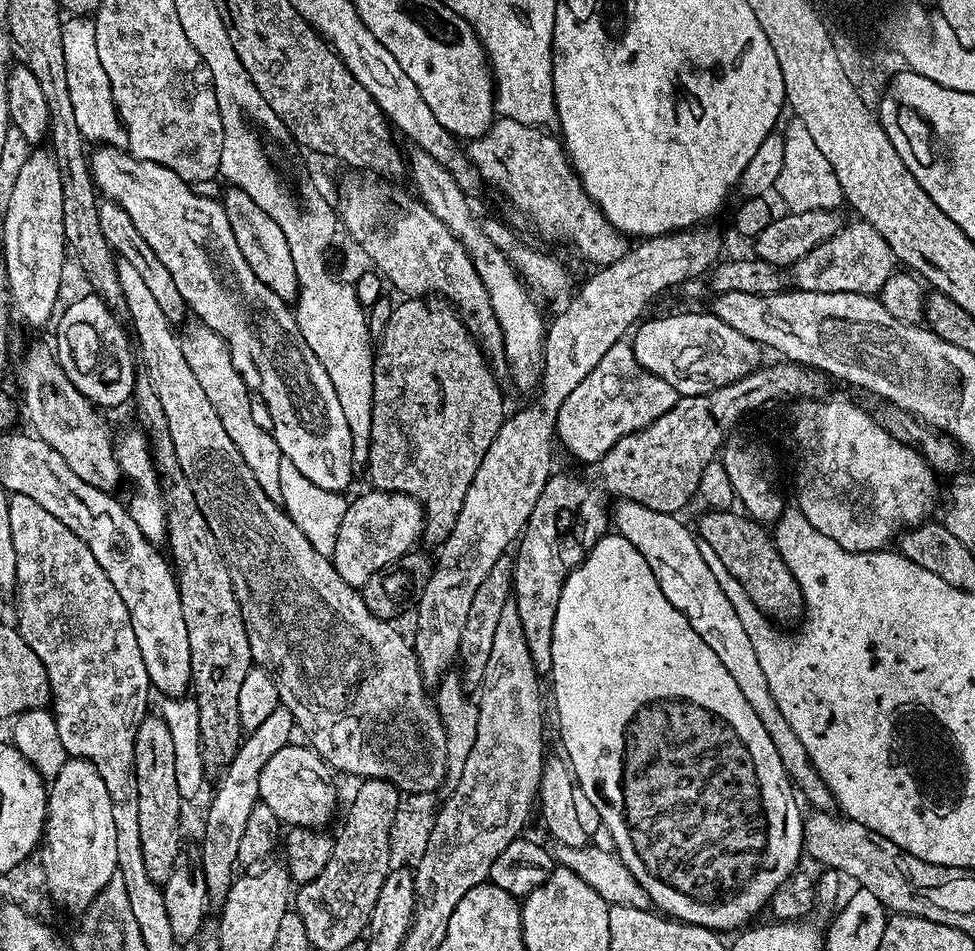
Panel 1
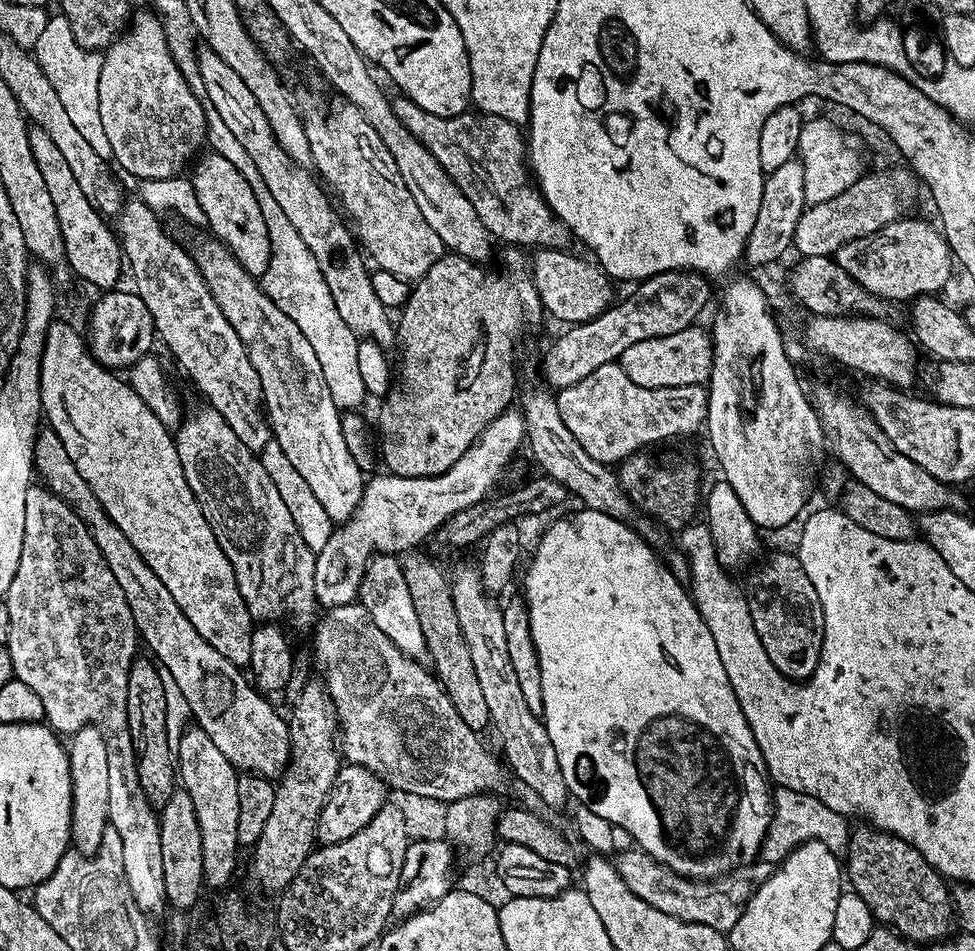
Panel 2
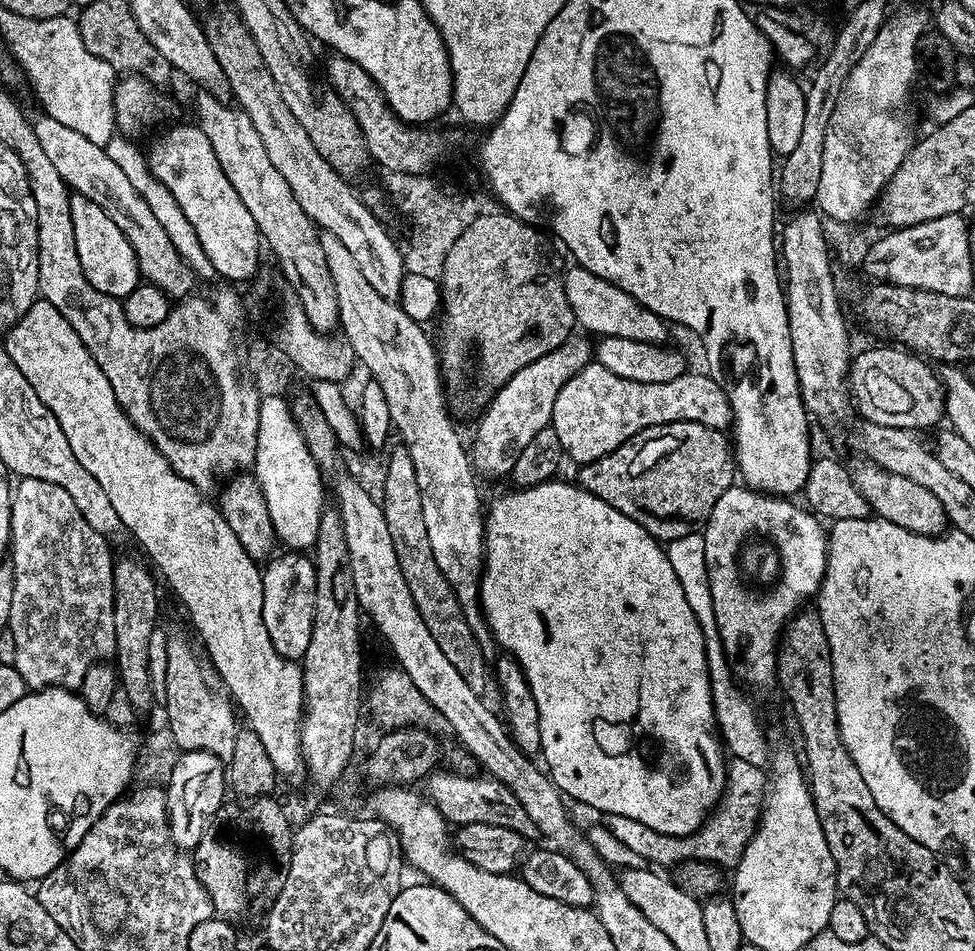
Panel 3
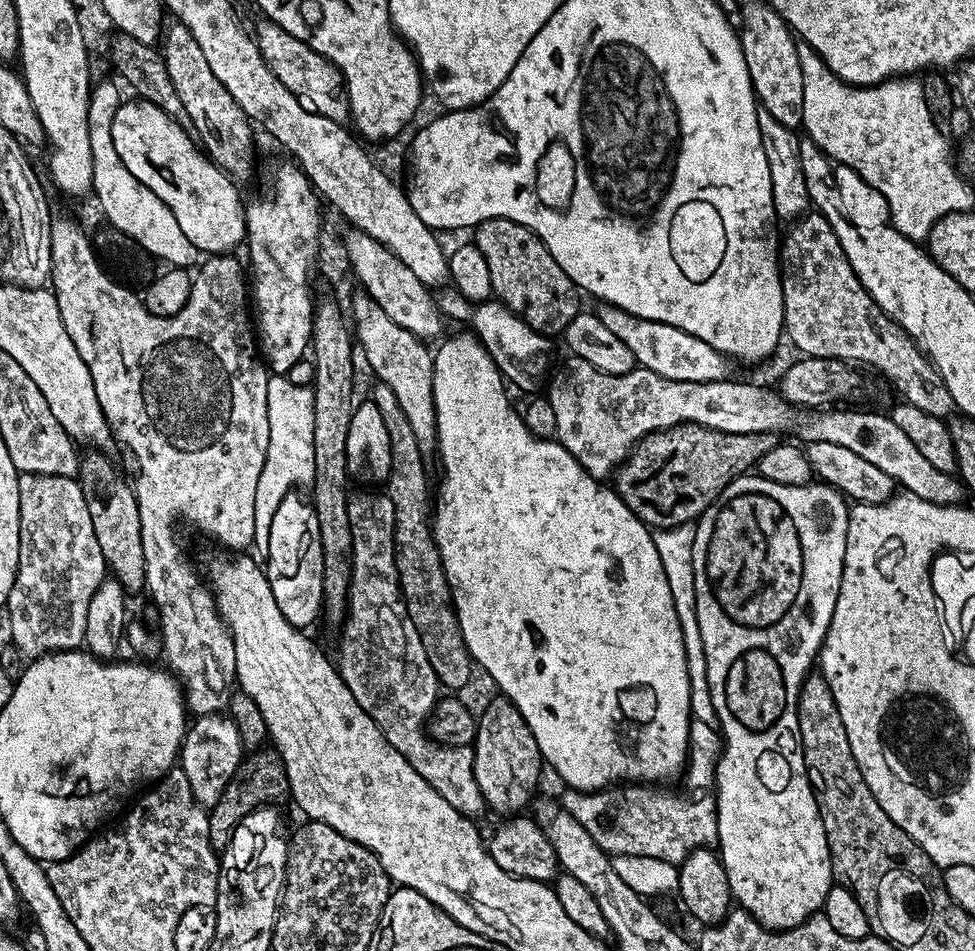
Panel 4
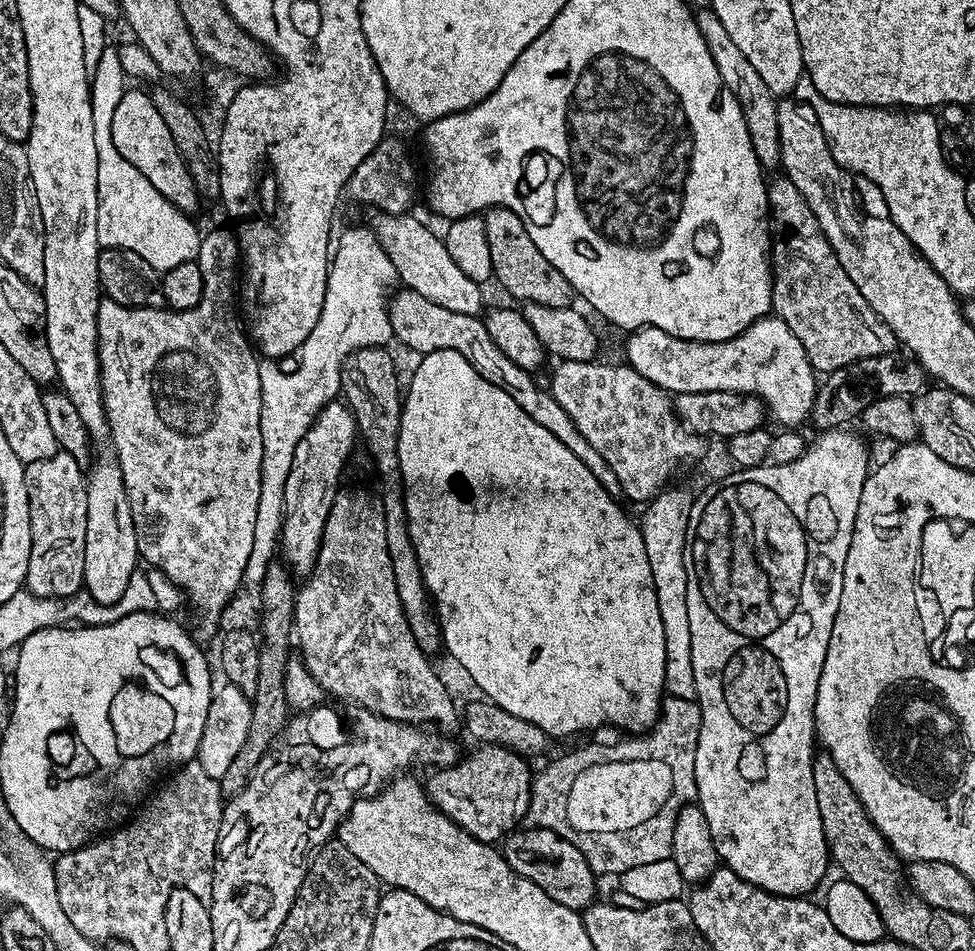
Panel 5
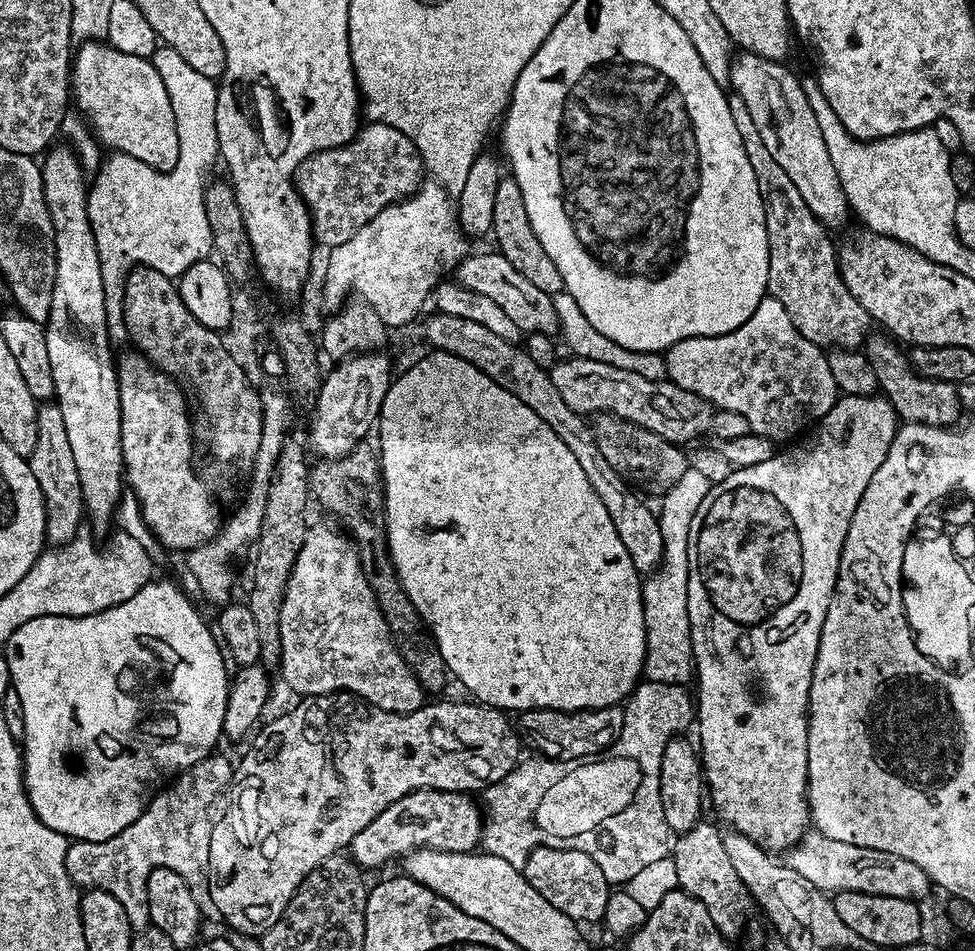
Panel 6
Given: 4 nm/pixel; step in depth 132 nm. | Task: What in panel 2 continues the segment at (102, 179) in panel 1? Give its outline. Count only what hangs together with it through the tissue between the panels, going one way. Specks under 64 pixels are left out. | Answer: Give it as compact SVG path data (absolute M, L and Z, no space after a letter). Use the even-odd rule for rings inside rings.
M207 239L195 250L194 259L210 294L214 294L214 302L218 302L230 326L242 338L246 354L250 354L250 362L258 370L262 407L274 442L282 446L290 466L302 474L302 482L314 490L314 498L322 502L328 517L334 522L346 521L363 496L366 476L346 450L340 425L342 412L330 396L322 365L305 335L263 292L257 277L250 275L219 240Z

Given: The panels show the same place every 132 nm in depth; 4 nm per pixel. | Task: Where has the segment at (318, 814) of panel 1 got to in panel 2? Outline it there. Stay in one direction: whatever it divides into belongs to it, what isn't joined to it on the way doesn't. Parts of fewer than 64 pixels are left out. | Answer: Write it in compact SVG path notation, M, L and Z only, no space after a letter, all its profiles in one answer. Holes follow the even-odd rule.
M45 427L36 434L34 468L39 479L40 476L44 479L41 481L46 487L62 497L84 519L102 558L106 558L114 578L118 578L122 594L126 594L143 647L145 644L153 652L151 655L157 665L170 670L175 685L189 703L195 727L206 730L210 742L214 742L214 746L218 746L218 750L222 750L222 754L226 754L241 773L279 777L288 767L292 754L287 719L276 713L275 706L268 701L271 699L253 687L249 677L240 673L243 671L237 664L218 654L218 650L214 650L214 646L210 646L210 642L190 626L190 618L182 614L170 590L162 586L162 578L146 566L142 554L130 546L130 538L126 538L126 534L122 534L122 530L118 530L116 523L108 517L86 478L78 474L74 462L70 462L70 454L66 454L66 446L62 446L62 438L58 438L53 428Z

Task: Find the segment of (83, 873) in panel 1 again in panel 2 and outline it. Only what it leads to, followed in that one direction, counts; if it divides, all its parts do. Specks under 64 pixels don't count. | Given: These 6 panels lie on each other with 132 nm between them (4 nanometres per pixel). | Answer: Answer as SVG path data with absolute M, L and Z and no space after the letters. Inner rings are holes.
M93 724L71 733L67 741L68 765L72 779L72 839L71 843L79 851L91 854L99 850L108 823L108 803L110 802L110 762L106 762L106 742Z

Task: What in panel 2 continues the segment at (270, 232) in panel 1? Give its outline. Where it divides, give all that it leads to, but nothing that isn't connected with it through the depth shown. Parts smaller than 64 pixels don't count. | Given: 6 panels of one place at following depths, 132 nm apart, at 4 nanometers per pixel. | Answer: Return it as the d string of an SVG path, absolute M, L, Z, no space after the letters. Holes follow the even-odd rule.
M209 151L207 155L201 155L195 161L196 169L190 172L207 227L212 227L211 235L232 251L234 259L250 275L260 278L270 265L271 254L265 214L260 209L254 190L250 190L250 182L246 182L246 178L242 178L242 174L234 170L234 165L226 162L226 158L222 158L217 152Z

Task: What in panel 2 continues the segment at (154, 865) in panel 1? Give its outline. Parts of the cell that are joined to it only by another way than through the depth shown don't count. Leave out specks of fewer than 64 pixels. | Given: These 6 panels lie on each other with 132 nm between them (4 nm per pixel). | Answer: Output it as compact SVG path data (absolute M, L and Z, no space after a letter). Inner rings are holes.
M137 658L130 666L126 686L126 718L134 754L138 762L138 782L153 808L161 810L178 788L178 769L166 734L166 695L157 665L151 659Z

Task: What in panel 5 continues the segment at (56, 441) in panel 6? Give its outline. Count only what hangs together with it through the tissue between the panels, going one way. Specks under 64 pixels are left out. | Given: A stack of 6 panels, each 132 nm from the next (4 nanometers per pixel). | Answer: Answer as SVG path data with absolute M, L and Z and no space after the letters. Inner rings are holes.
M58 450L42 462L24 465L28 505L30 506L30 562L24 583L27 591L36 596L63 598L75 596L84 588L84 563L86 562L86 483L85 469L63 450Z

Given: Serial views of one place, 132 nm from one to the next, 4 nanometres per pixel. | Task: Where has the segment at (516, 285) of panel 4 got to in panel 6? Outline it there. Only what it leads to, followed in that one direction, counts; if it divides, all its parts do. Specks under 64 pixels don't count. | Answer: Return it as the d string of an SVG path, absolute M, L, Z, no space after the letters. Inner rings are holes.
M501 178L498 190L495 191L494 216L491 239L496 239L495 247L501 256L510 262L526 282L538 286L546 295L553 297L564 291L562 274L558 274L558 266L550 262L550 254L542 250L542 242L538 242L538 234L534 234L534 226L530 226L530 214L526 214L526 202L522 202L522 190L518 190L518 182L511 178Z

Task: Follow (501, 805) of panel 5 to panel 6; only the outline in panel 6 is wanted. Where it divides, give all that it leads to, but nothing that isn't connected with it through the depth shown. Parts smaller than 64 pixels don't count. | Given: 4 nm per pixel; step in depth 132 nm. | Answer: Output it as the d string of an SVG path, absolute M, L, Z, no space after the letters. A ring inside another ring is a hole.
M418 790L398 798L362 834L355 836L350 845L351 859L360 865L361 869L380 868L391 860L399 861L410 852L416 852L419 848L433 848L443 852L471 852L480 844L480 833L484 831L484 817L479 803L476 804L471 795L463 792L447 792L446 790Z

